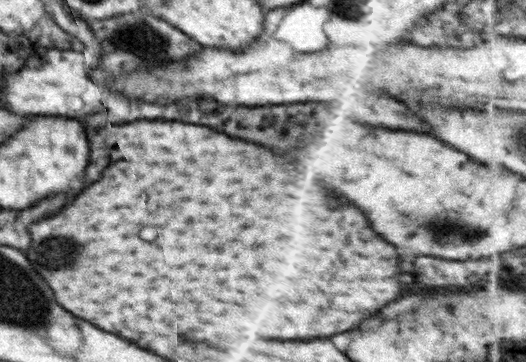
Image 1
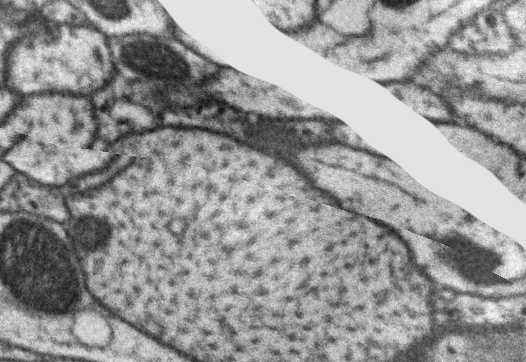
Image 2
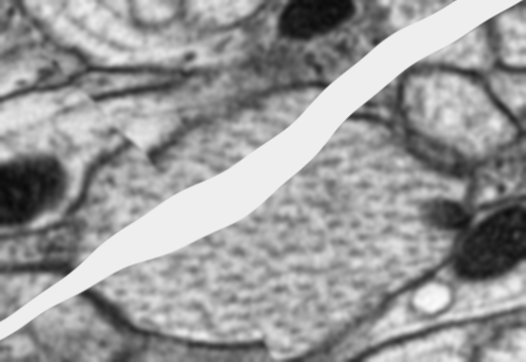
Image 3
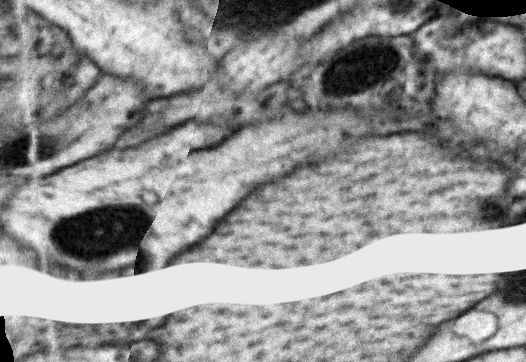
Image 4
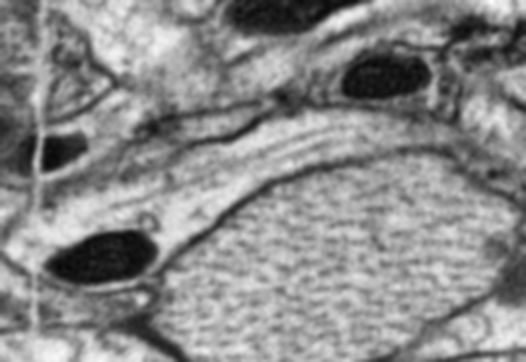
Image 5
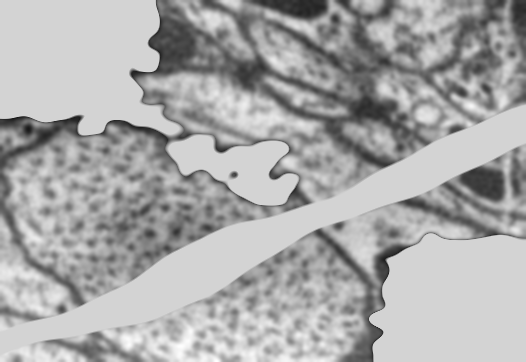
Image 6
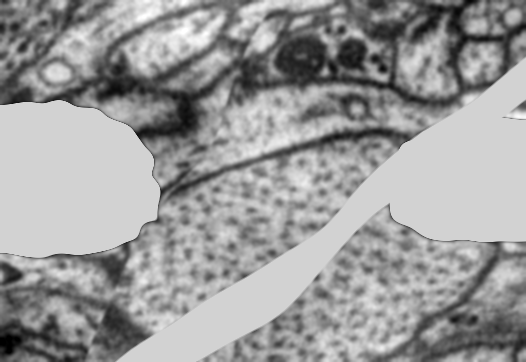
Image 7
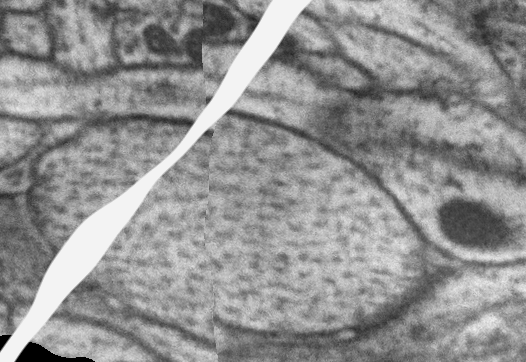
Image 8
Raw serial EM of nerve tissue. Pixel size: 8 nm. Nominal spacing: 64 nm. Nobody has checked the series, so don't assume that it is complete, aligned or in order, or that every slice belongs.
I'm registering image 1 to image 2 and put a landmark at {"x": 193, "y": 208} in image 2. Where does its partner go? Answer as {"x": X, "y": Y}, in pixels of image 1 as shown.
{"x": 152, "y": 182}

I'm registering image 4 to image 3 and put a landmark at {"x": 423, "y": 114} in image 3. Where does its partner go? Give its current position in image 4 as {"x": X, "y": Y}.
{"x": 453, "y": 121}

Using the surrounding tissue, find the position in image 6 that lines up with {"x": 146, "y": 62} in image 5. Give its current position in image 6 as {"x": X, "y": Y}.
{"x": 398, "y": 57}

